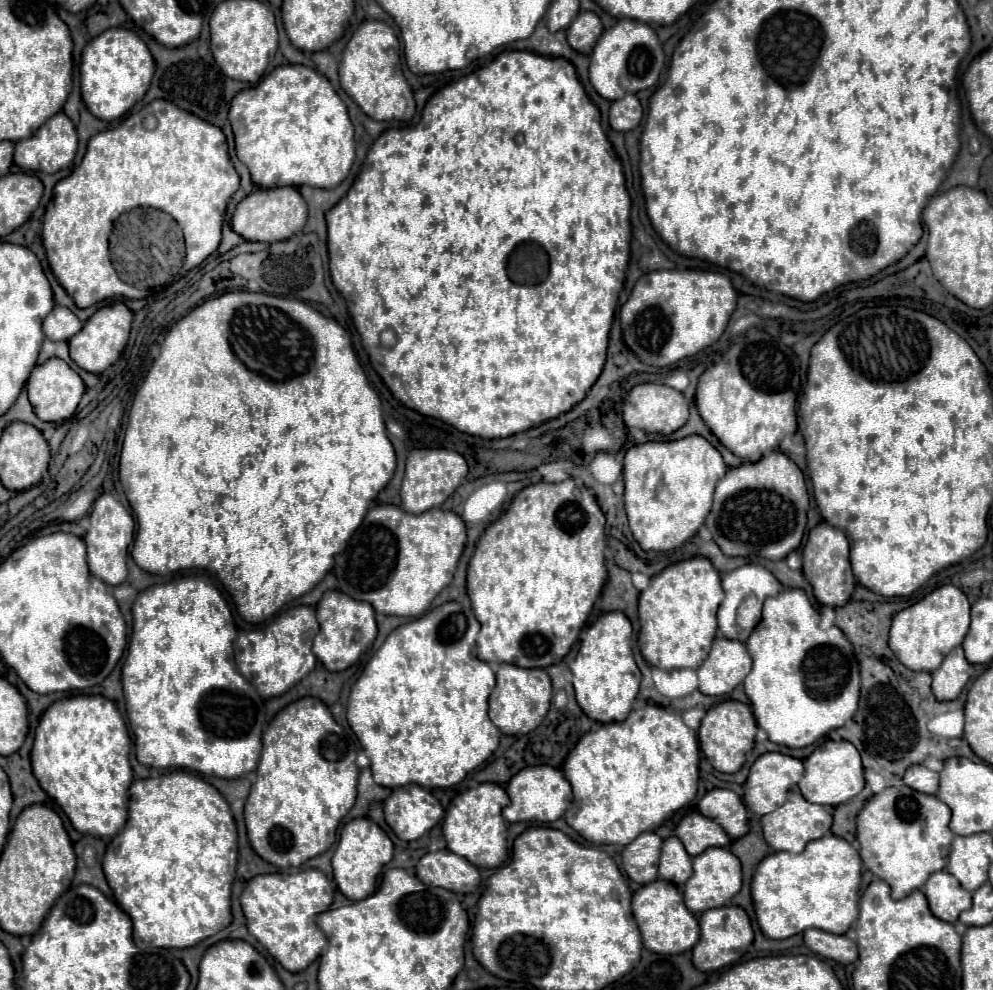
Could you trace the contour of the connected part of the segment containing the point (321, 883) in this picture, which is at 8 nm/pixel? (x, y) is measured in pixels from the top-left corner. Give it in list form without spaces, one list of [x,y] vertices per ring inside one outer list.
[[[318,869],[292,875],[258,875],[240,895],[248,931],[290,973],[304,971],[326,947],[326,937],[316,925],[316,915],[328,911],[334,901],[332,881]]]

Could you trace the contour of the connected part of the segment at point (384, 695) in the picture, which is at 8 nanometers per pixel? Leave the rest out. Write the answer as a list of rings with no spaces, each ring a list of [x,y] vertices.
[[[450,601],[394,629],[364,667],[350,691],[346,719],[360,741],[356,764],[360,769],[368,767],[378,785],[390,789],[410,783],[426,789],[452,787],[496,751],[500,731],[488,717],[488,695],[496,685],[496,677],[488,663],[480,661],[474,653],[478,631],[480,623],[472,609]]]

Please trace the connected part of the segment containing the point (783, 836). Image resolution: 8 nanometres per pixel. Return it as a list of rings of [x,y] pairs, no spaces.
[[[792,791],[792,795],[788,795],[790,801],[786,801],[782,807],[778,807],[774,813],[768,813],[762,817],[762,833],[766,843],[774,849],[774,851],[790,851],[790,853],[800,853],[808,841],[820,839],[824,837],[830,827],[832,827],[832,815],[826,807],[822,805],[814,805],[808,803],[798,791]]]

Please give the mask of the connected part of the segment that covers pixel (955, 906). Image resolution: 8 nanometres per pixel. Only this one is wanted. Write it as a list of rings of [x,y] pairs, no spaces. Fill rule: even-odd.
[[[948,871],[934,873],[924,885],[924,895],[932,915],[946,923],[956,923],[958,915],[972,905],[972,893],[962,889],[958,879]]]

